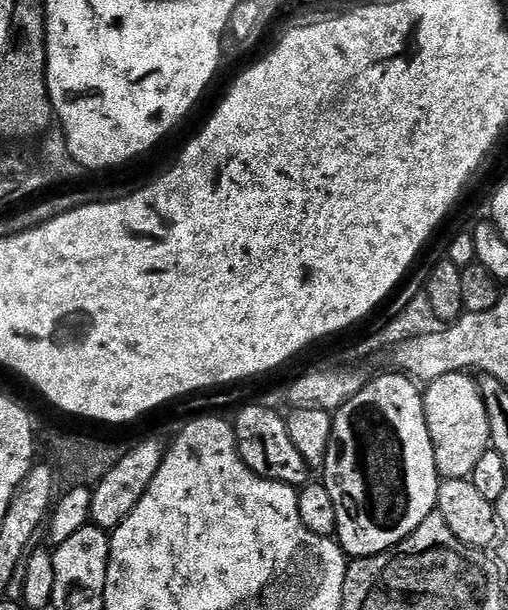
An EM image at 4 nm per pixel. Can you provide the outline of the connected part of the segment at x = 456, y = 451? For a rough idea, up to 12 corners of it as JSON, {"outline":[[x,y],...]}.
{"outline":[[465,372],[423,397],[437,471],[469,478],[491,448],[491,424]]}

